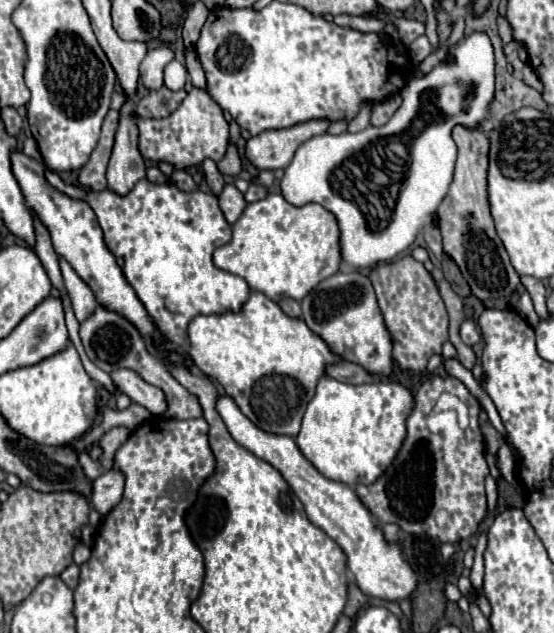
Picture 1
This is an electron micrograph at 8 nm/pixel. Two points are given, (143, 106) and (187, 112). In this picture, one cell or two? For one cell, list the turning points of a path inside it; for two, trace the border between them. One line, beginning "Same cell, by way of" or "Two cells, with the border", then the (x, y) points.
Two cells, with the border (135, 112), (139, 116), (148, 119), (166, 118), (167, 116), (170, 116), (181, 105), (181, 102), (186, 98), (186, 95), (188, 94)

